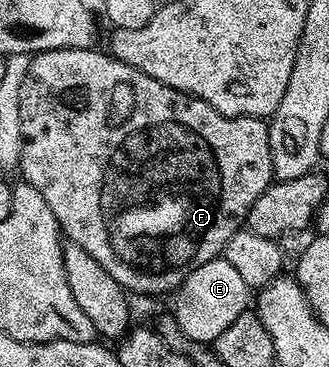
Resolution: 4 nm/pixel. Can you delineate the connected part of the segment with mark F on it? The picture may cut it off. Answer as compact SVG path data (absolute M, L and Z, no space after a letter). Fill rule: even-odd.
M91 47L57 49L30 56L19 94L23 147L18 170L23 171L25 182L33 185L41 197L45 197L49 209L53 209L53 217L57 217L60 232L70 242L81 245L81 249L85 249L85 253L89 253L89 257L93 257L93 261L97 261L97 265L101 265L101 269L105 269L113 281L120 283L124 291L136 291L139 295L159 295L162 291L171 293L195 267L218 259L226 252L229 237L233 237L233 233L246 224L249 209L253 209L253 201L257 201L257 197L261 197L261 193L271 186L275 170L269 149L269 129L263 119L255 119L252 115L233 117L217 113L213 105L194 99L184 91L165 86L106 50L95 50Z

